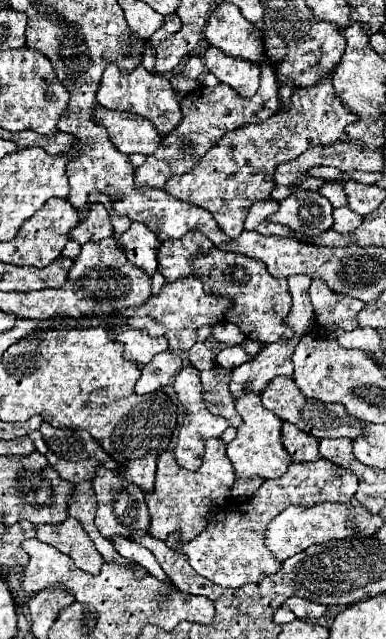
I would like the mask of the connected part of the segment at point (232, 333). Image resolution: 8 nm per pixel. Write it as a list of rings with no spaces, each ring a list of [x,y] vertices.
[[[216,323],[212,325],[212,329],[214,329],[214,339],[226,345],[240,345],[244,341],[244,333],[236,329],[236,325],[232,323]]]

